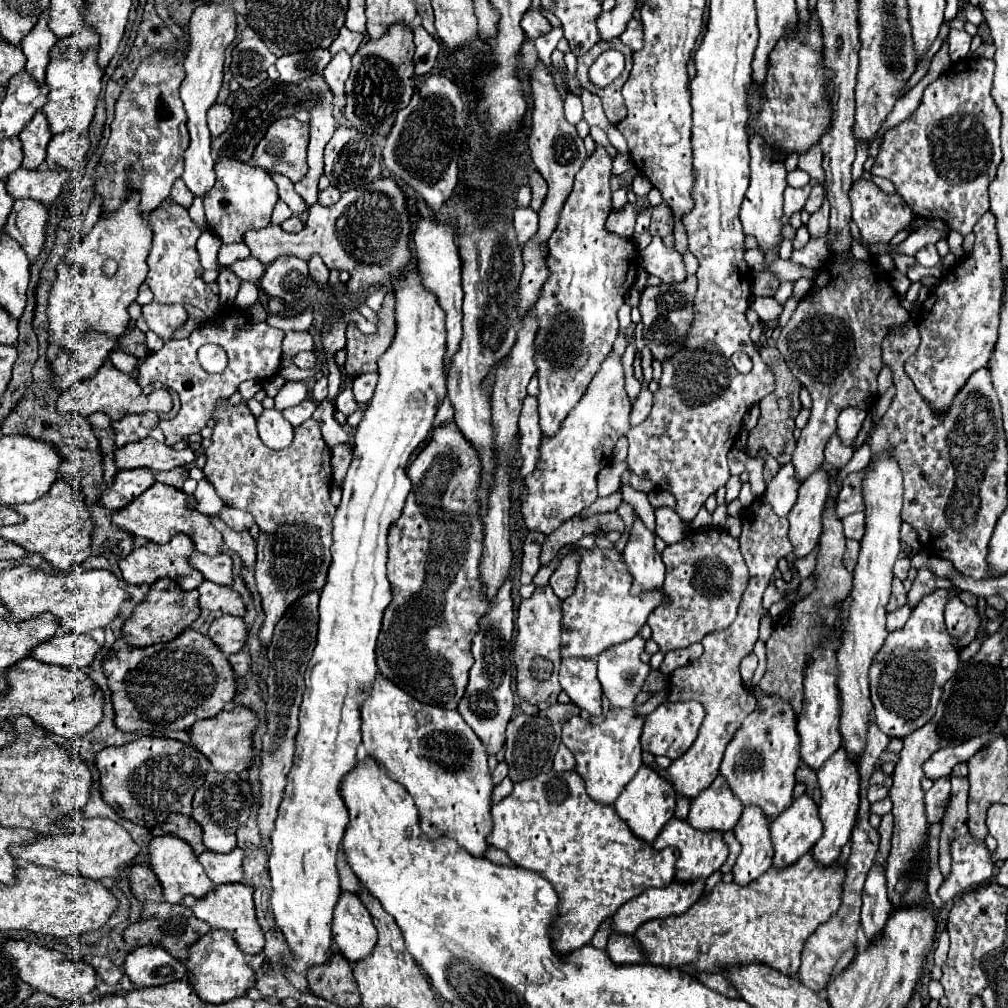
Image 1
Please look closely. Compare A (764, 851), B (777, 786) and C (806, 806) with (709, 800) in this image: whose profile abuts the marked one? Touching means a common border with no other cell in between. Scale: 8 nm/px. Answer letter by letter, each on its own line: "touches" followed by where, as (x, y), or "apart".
A: touches (738, 819)
B: touches (731, 790)
C: apart

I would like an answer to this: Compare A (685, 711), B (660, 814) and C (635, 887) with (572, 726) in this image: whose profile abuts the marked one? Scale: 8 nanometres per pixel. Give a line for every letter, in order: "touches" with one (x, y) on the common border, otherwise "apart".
A: touches (640, 734)
B: touches (626, 784)
C: touches (586, 791)

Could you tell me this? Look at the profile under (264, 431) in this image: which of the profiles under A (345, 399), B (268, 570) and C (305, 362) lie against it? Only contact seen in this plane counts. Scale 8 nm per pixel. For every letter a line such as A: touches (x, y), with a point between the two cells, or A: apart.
A: apart
B: touches (266, 445)
C: apart

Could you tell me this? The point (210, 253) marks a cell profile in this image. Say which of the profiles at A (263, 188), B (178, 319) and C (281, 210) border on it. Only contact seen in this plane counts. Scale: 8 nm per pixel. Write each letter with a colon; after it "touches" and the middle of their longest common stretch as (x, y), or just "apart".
A: touches (216, 235)
B: apart
C: apart

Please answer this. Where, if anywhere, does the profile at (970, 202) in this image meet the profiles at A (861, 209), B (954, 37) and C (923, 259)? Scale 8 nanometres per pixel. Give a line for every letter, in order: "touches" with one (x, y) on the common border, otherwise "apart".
A: touches (906, 203)
B: touches (961, 60)
C: apart

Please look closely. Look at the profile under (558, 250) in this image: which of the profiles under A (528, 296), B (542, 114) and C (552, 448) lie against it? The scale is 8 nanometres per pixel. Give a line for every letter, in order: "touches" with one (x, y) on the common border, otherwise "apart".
A: touches (548, 275)
B: touches (566, 200)
C: touches (580, 397)

